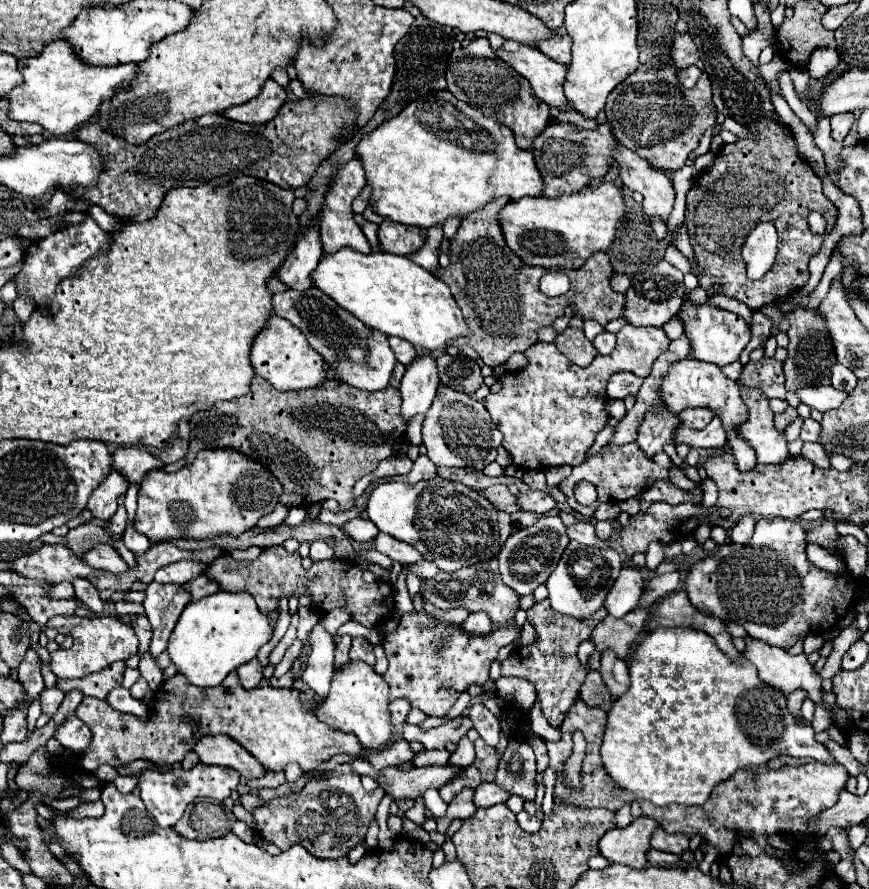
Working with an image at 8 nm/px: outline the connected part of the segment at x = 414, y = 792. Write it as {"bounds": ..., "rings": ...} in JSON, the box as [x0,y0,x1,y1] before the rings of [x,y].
{"bounds":[379,766,463,800],"rings":[[[387,766],[381,770],[379,786],[393,794],[395,800],[399,798],[421,798],[429,788],[441,788],[449,784],[453,778],[461,776],[463,768],[459,766],[427,766],[427,768],[411,768],[401,770],[397,766]]]}

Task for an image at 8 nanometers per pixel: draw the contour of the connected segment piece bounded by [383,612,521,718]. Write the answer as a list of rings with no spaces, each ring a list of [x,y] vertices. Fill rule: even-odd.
[[[427,612],[401,614],[397,630],[383,636],[383,648],[389,660],[383,680],[391,688],[389,700],[405,698],[423,714],[443,718],[461,692],[465,692],[471,684],[483,686],[487,682],[491,658],[495,660],[499,648],[515,642],[519,636],[521,628],[515,624],[495,628],[493,632],[481,636],[465,634],[459,624],[449,624]]]

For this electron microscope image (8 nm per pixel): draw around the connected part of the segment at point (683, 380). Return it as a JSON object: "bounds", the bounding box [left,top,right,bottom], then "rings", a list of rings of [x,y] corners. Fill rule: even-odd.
{"bounds":[661,358,757,472],"rings":[[[685,358],[681,360],[679,364],[673,364],[671,366],[671,372],[663,378],[663,390],[661,390],[661,396],[665,400],[665,406],[673,412],[673,414],[679,414],[683,412],[685,408],[709,408],[715,416],[721,418],[723,422],[723,428],[727,432],[727,446],[731,446],[731,452],[735,456],[735,462],[737,462],[737,468],[741,472],[749,472],[755,468],[757,464],[757,458],[755,458],[755,450],[749,446],[749,442],[745,438],[741,438],[737,434],[737,428],[739,424],[743,424],[747,418],[749,418],[749,410],[741,398],[741,392],[739,392],[739,386],[737,382],[729,380],[719,366],[715,364],[709,364],[709,362],[699,362],[699,360],[691,360],[691,358]]]}

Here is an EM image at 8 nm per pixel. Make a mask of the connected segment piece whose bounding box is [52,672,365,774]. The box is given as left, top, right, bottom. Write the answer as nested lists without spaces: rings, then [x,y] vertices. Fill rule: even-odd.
[[[231,672],[223,680],[223,684],[215,688],[195,688],[183,674],[175,674],[173,678],[163,680],[163,684],[155,690],[147,720],[119,712],[99,698],[85,696],[75,714],[91,728],[91,744],[85,752],[75,754],[73,760],[61,760],[61,766],[52,766],[57,770],[79,768],[87,774],[93,774],[101,764],[119,768],[139,758],[155,766],[175,764],[195,748],[197,732],[191,730],[191,722],[199,726],[199,736],[227,734],[229,738],[239,742],[251,756],[255,756],[265,770],[283,770],[287,764],[297,762],[303,772],[311,772],[315,770],[315,766],[335,754],[365,754],[363,746],[357,744],[357,736],[345,734],[321,722],[315,716],[313,708],[315,704],[311,704],[311,708],[303,712],[299,692],[293,688],[277,688],[265,684],[253,690],[245,690],[239,684],[237,672]]]

